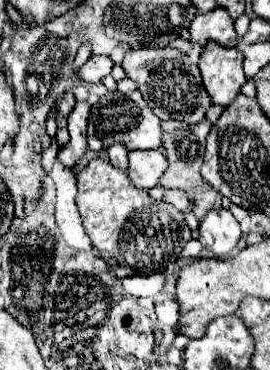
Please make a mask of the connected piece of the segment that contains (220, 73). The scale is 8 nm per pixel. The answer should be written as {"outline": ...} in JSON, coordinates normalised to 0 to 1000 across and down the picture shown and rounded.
{"outline":[[[770,111],[748,132],[733,181],[763,246],[800,284],[852,284],[852,273],[867,273],[867,262],[889,251],[889,235],[911,219],[896,176],[904,149],[874,127],[822,132],[815,122],[793,122],[793,111]]]}

